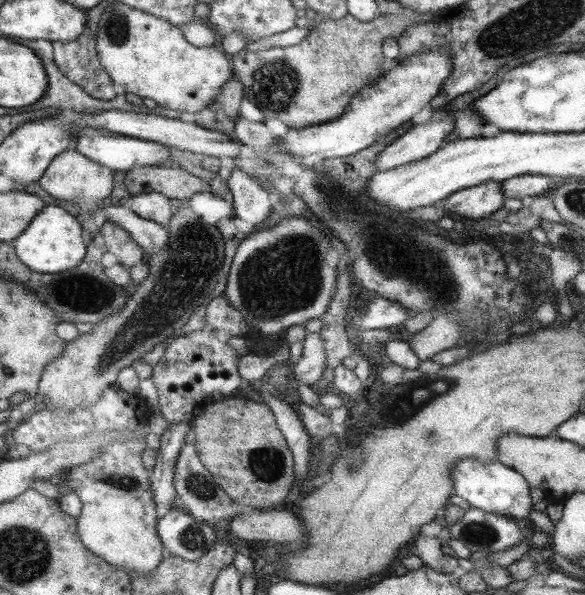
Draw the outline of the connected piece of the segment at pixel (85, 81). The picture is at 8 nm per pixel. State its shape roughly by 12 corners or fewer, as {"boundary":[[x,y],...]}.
{"boundary":[[88,28],[52,42],[60,72],[86,94],[112,100],[113,80],[100,64]]}

